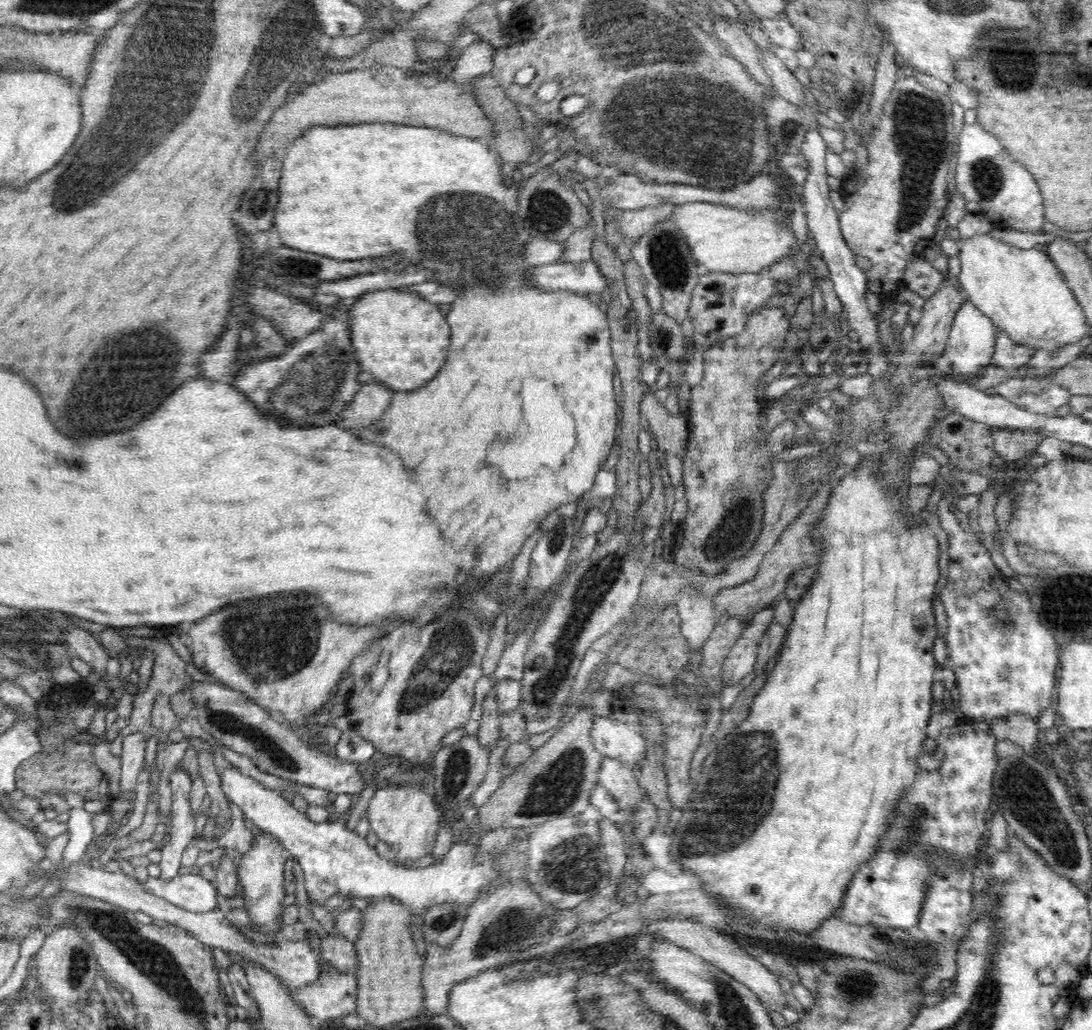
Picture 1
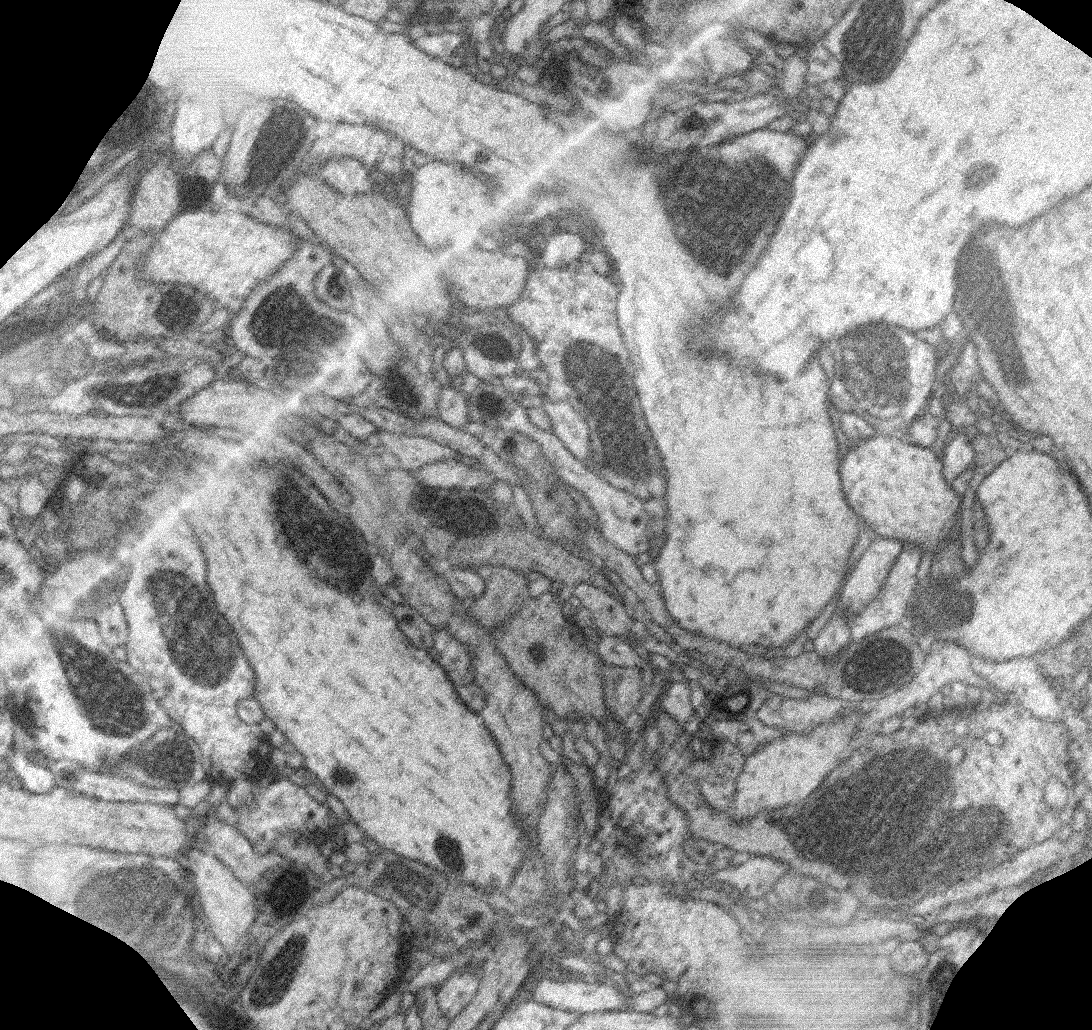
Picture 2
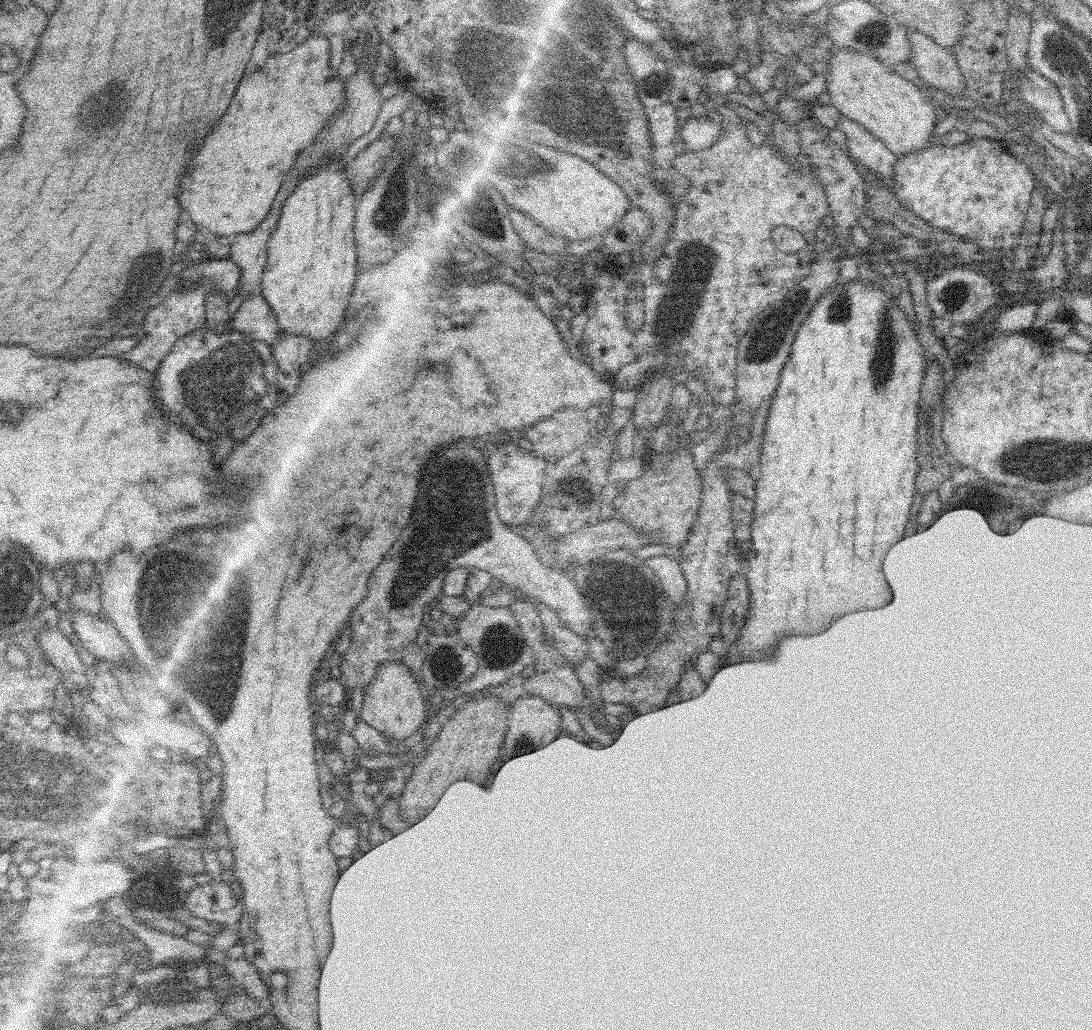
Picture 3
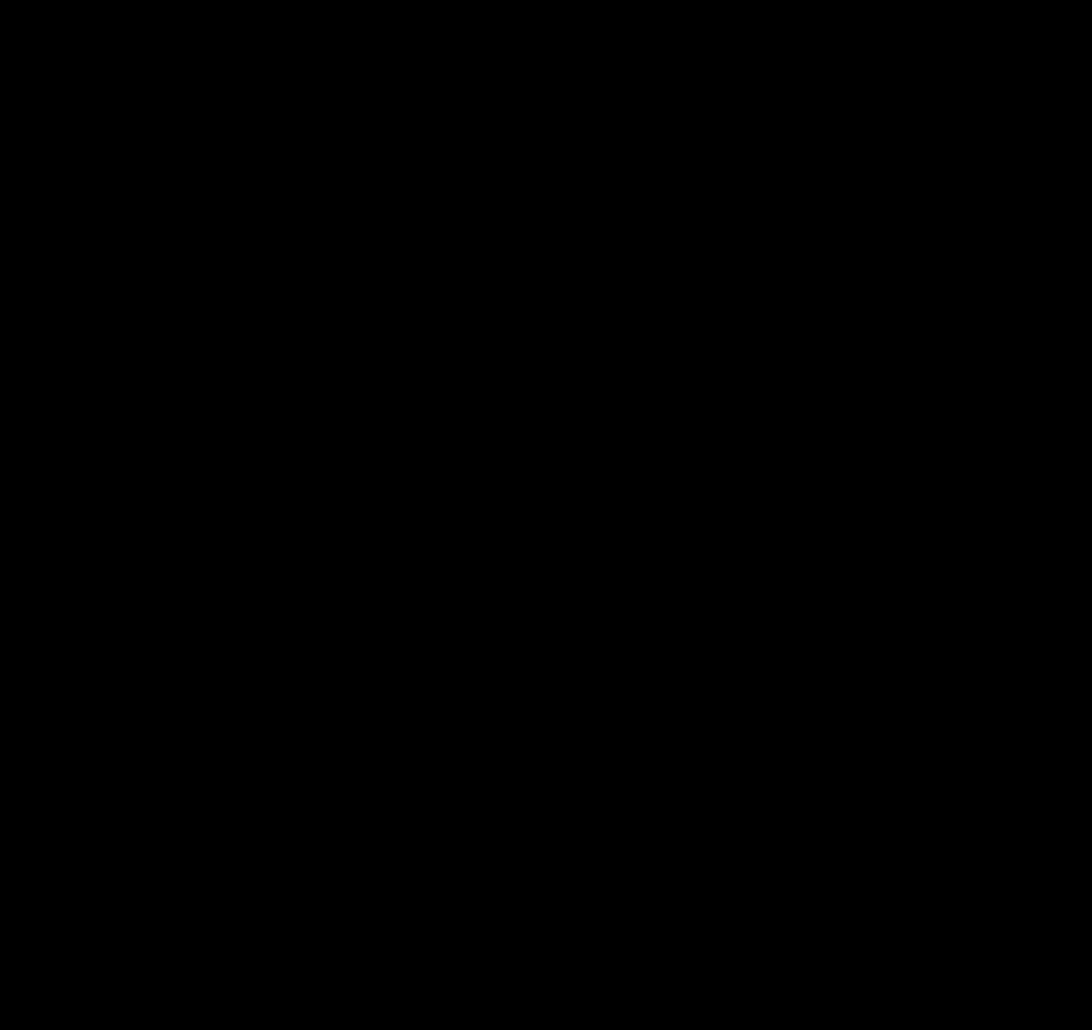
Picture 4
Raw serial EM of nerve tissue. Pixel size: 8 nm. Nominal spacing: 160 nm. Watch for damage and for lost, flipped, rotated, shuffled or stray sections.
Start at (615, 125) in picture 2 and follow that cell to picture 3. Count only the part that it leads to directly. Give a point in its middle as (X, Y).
(187, 739)

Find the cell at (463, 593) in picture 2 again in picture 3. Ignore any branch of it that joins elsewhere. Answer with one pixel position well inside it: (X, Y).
(667, 566)

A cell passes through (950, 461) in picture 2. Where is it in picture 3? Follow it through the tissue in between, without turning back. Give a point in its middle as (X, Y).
(181, 312)

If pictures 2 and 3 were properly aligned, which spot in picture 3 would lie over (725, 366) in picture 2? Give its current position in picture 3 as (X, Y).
(320, 491)

